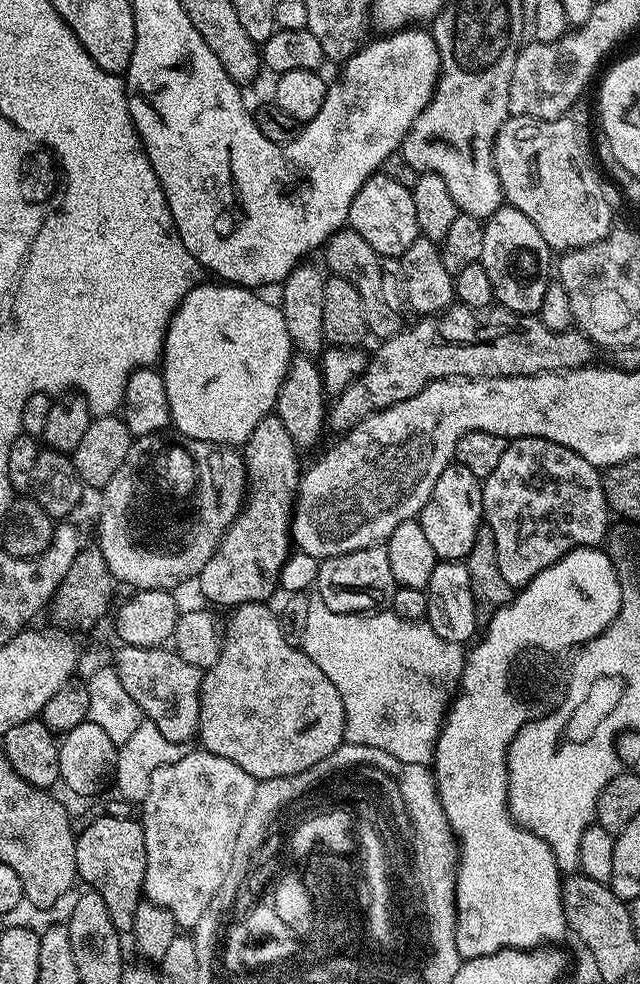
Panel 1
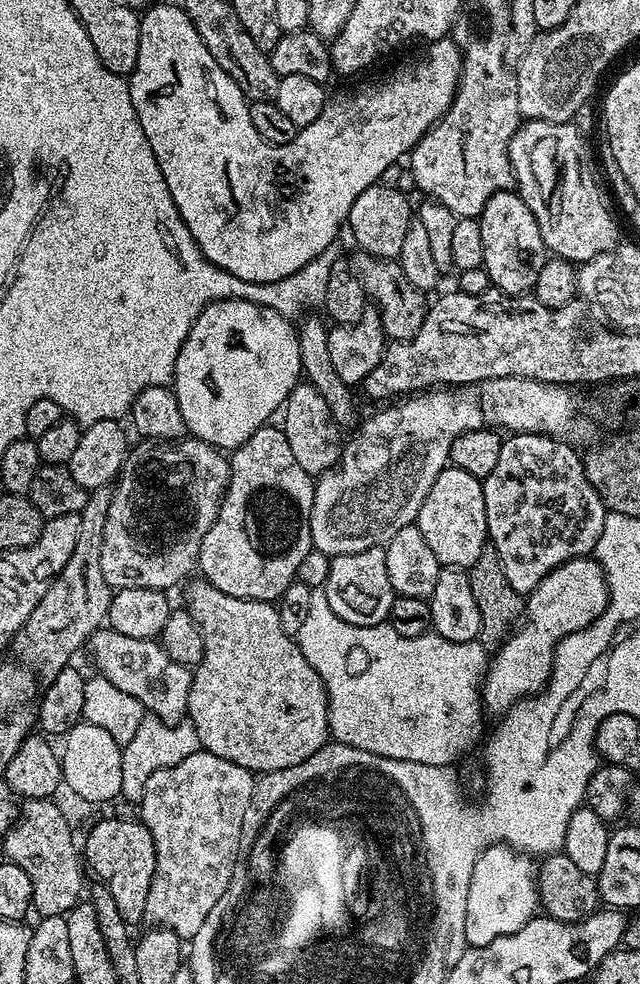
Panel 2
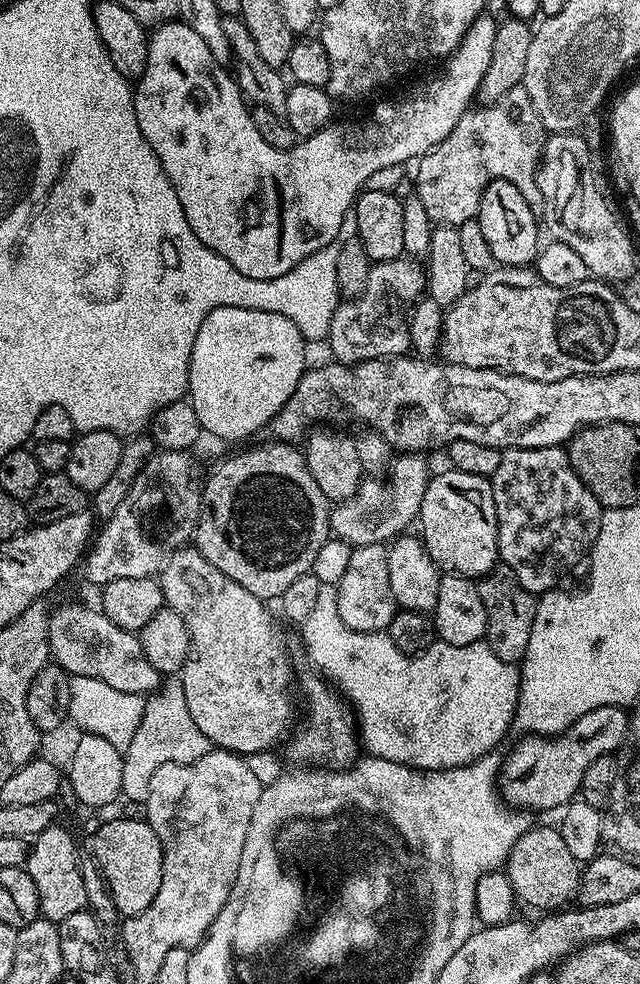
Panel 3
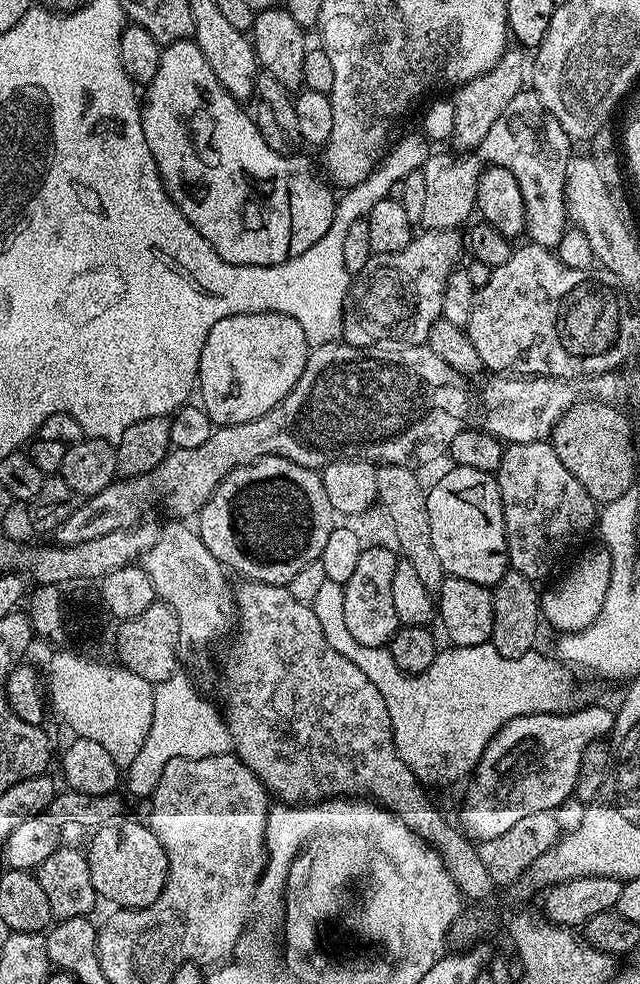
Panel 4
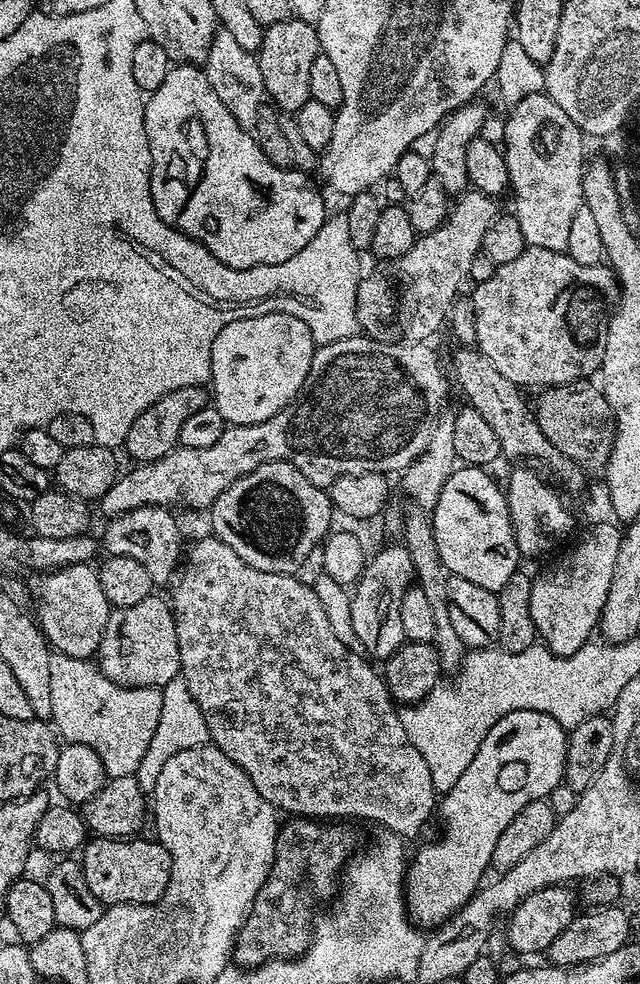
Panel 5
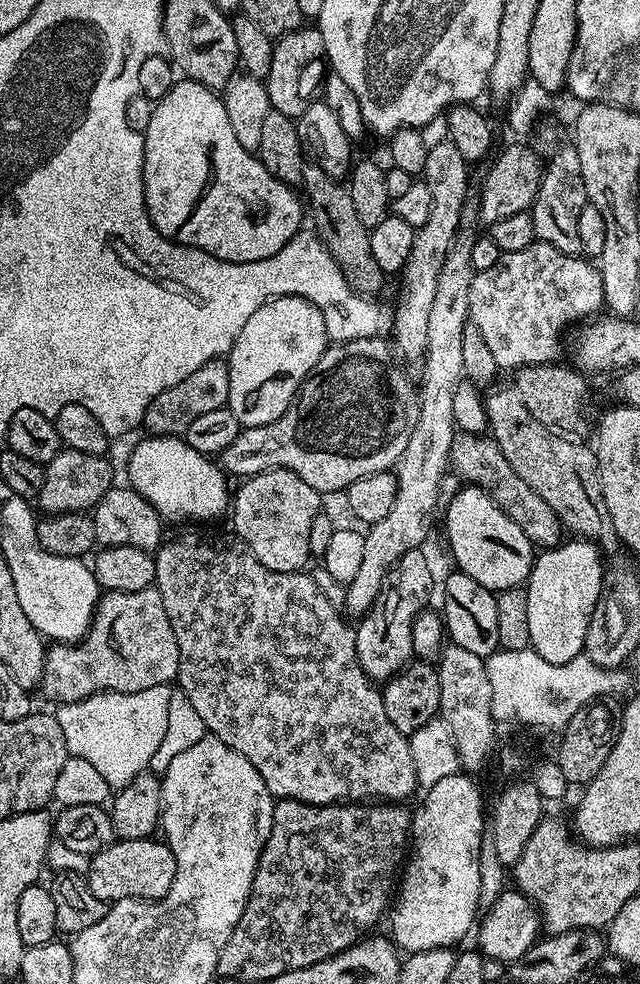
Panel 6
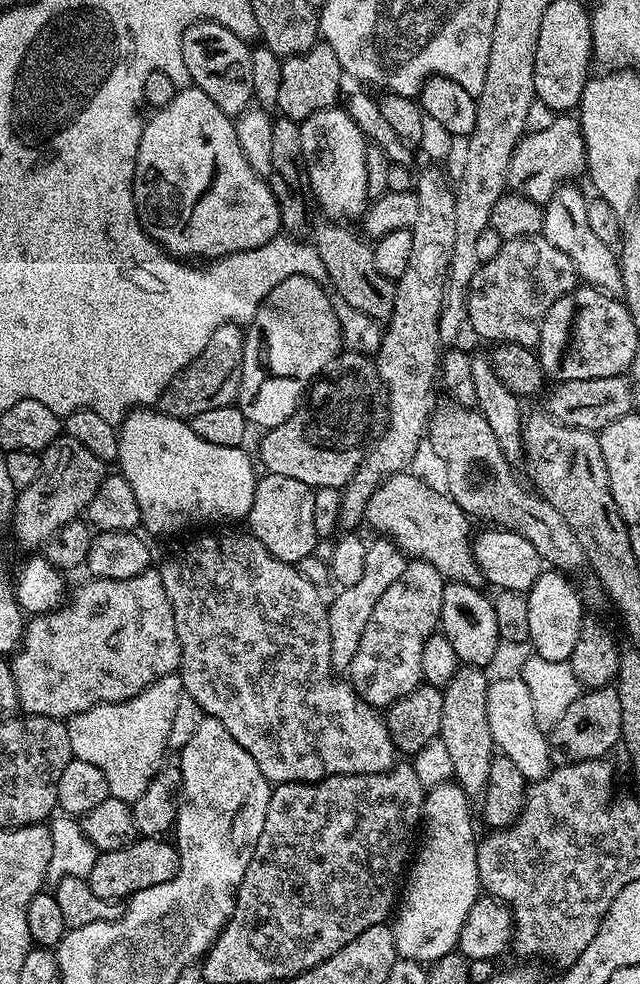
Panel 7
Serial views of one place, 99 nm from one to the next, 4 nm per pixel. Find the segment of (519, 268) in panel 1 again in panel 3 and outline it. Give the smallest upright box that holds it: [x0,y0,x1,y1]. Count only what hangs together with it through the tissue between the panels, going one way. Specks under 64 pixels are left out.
[478,180,542,268]

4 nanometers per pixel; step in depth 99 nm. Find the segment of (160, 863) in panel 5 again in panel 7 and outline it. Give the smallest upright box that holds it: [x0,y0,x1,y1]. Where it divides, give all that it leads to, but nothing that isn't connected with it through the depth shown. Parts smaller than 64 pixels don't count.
[86,838,180,901]

